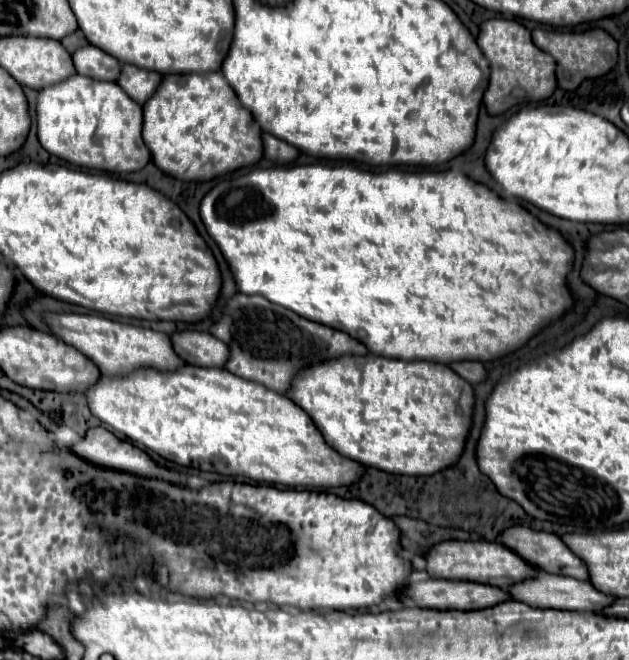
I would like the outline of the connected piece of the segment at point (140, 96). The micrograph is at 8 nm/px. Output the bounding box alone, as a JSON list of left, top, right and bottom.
[116,64,162,104]

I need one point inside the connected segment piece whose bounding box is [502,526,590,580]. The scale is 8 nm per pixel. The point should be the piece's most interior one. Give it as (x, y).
(547, 551)

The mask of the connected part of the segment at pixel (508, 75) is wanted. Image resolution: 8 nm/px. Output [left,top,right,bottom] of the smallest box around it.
[476,18,556,114]

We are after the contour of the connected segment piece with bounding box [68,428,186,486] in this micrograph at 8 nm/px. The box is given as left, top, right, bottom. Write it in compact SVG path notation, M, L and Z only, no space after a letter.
M90 428L90 430L84 434L84 438L80 438L80 440L74 442L74 444L70 444L68 448L70 448L70 452L76 454L78 458L82 458L82 460L86 460L86 462L90 462L90 464L94 464L94 466L102 466L102 468L106 468L106 470L116 470L116 472L136 474L136 476L140 476L140 478L156 478L156 480L164 480L164 482L168 482L168 484L176 484L176 486L184 484L184 486L186 486L186 482L184 482L176 472L158 466L144 450L132 446L130 442L118 440L114 434L110 434L110 432L104 430L104 428Z

